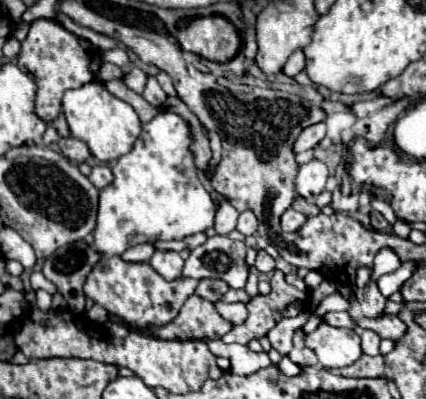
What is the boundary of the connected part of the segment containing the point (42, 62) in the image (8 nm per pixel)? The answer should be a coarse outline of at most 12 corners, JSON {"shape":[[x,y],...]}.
{"shape":[[54,20],[30,26],[18,68],[34,112],[56,120],[66,90],[98,76],[100,52]]}

